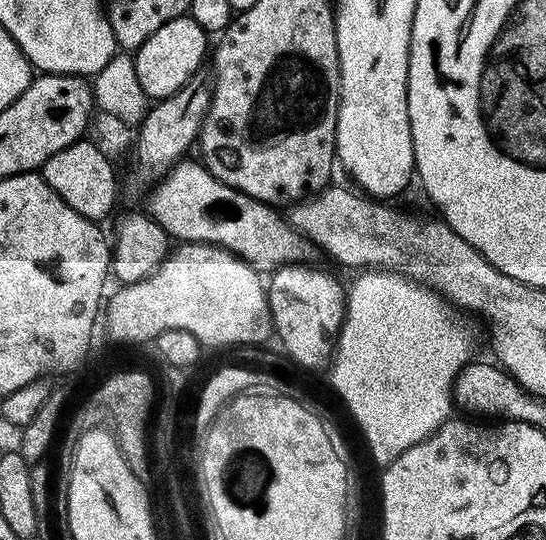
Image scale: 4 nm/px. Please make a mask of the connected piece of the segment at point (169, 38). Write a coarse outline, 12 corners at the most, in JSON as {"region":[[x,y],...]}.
{"region":[[189,16],[156,28],[133,51],[150,100],[174,95],[207,57]]}

